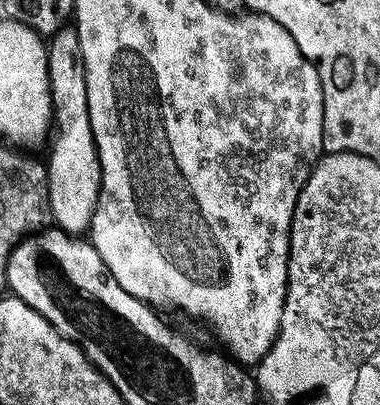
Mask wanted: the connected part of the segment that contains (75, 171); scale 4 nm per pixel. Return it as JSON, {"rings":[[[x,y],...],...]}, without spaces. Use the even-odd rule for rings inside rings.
{"rings":[[[61,31],[51,38],[48,50],[48,82],[52,92],[52,113],[54,139],[52,160],[46,163],[46,202],[59,228],[73,235],[83,234],[90,226],[92,213],[100,192],[100,161],[96,157],[96,143],[89,121],[88,96],[86,95],[86,75],[84,60],[80,57],[80,41],[75,32]]]}

